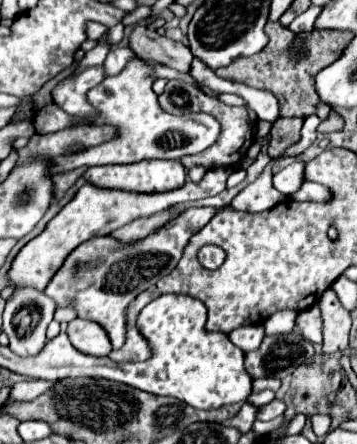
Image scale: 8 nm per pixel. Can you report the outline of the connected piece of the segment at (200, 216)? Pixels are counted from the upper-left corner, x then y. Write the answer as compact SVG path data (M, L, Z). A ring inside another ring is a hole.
M214 207L184 209L164 227L150 233L146 239L134 243L116 241L112 235L92 237L82 245L78 245L66 257L64 265L56 271L44 293L50 299L54 299L58 307L72 307L76 309L78 317L100 323L110 337L112 349L120 349L124 345L128 303L138 293L142 293L144 289L152 287L162 277L166 277L170 269L178 265L192 233L200 231L214 217L214 213L216 213Z

